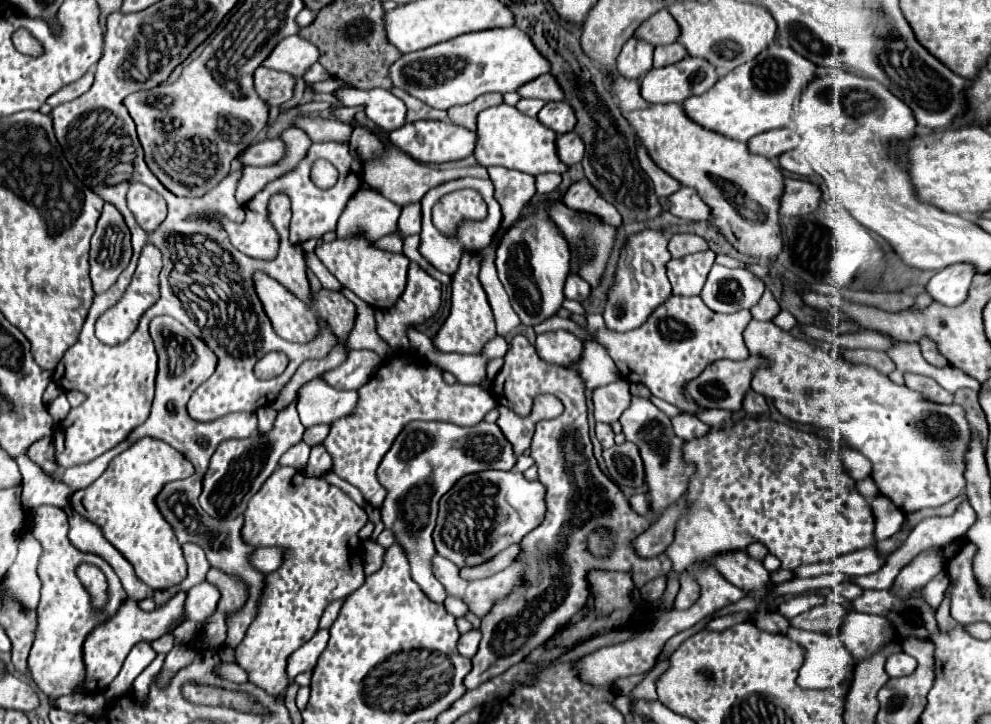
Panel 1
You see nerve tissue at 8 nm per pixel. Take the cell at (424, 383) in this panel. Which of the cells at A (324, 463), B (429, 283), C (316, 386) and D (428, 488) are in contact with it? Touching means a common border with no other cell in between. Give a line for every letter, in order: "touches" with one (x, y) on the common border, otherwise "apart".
A: touches (329, 454)
B: touches (401, 351)
C: touches (352, 411)
D: touches (397, 436)

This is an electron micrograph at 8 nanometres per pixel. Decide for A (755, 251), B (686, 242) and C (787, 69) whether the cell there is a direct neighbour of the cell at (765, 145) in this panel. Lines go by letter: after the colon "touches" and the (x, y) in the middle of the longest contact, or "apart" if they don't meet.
A: touches (757, 154)
B: apart
C: touches (765, 131)

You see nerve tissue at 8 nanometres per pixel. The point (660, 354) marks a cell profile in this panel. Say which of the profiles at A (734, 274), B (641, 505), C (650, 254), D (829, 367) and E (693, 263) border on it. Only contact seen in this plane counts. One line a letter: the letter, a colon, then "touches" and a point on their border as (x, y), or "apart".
A: touches (720, 312)
B: apart
C: touches (636, 327)
D: touches (745, 340)
E: touches (686, 296)

